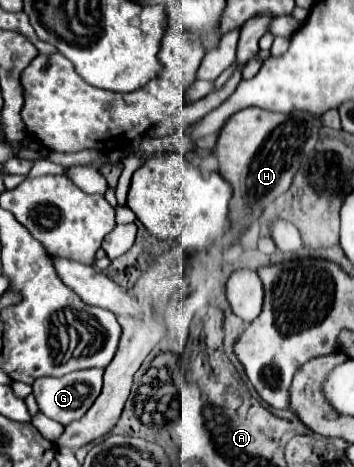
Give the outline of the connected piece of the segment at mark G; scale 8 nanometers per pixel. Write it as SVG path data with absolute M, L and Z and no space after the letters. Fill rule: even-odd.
M77 370L61 378L37 378L37 382L33 382L33 394L43 414L67 426L69 422L81 418L89 410L89 406L93 406L93 402L101 394L101 384L103 384L103 370L81 370L81 372Z

